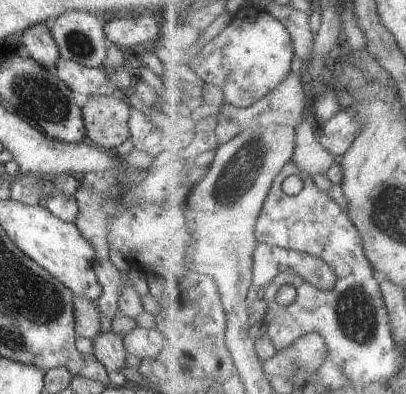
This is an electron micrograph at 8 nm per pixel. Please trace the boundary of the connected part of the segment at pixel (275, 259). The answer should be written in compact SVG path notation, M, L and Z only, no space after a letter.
M259 242L255 251L254 287L268 287L282 272L303 275L316 287L329 290L338 281L335 269L319 257L290 248Z

